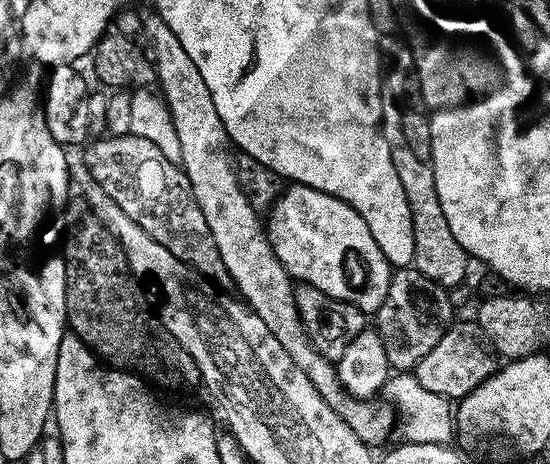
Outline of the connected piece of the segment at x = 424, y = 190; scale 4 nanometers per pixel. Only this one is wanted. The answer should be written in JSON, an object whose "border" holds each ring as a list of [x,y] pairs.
{"border":[[[387,96],[382,98],[382,134],[392,151],[392,167],[396,167],[396,175],[400,175],[400,184],[404,186],[404,195],[408,199],[408,211],[412,211],[412,239],[414,240],[413,268],[419,269],[428,279],[437,285],[443,285],[447,291],[454,288],[466,277],[472,266],[469,253],[456,243],[456,235],[448,227],[448,219],[444,219],[444,210],[440,208],[440,195],[436,195],[436,175],[429,161],[418,158],[408,147],[408,139],[404,139],[404,127],[400,127],[400,111],[396,103]]]}

